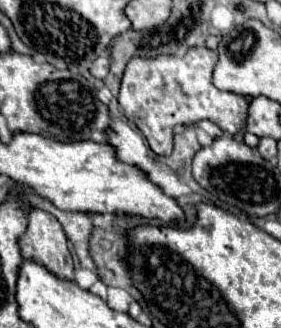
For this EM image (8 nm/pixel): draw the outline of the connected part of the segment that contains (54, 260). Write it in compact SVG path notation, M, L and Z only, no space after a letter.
M38 208L28 216L28 230L20 238L24 260L34 260L62 280L74 280L74 262L60 222Z

